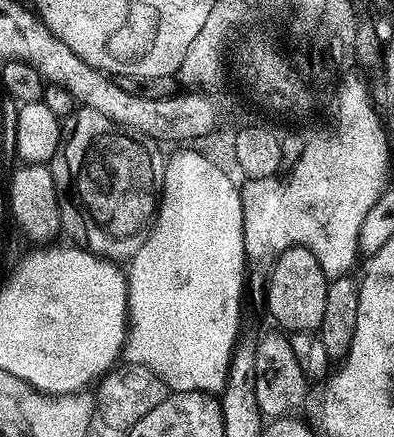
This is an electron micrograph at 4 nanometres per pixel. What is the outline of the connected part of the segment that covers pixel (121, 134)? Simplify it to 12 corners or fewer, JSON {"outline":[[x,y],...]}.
{"outline":[[85,107],[48,162],[71,242],[129,262],[163,146]]}

